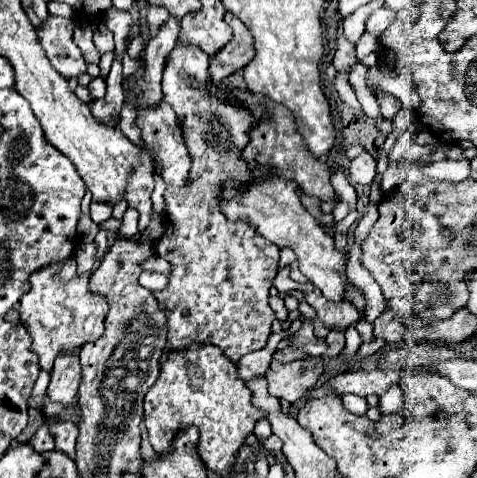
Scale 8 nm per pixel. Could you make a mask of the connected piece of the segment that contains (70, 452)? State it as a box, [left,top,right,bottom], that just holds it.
[47,420,79,458]

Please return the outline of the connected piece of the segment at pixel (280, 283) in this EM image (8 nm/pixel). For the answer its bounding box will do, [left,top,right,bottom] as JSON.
[275,270,299,292]

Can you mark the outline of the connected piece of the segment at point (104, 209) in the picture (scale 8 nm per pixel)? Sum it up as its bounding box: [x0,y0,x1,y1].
[89,202,113,224]

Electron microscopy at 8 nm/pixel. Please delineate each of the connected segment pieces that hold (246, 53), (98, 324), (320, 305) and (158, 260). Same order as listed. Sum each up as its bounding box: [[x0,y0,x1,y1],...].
[[209,24,255,84],[19,254,109,370],[305,290,361,330],[143,256,171,276]]

